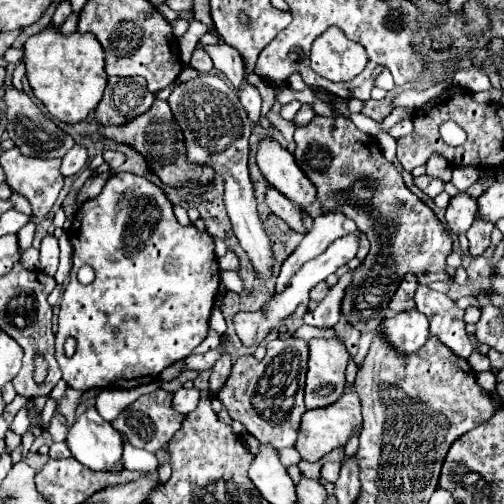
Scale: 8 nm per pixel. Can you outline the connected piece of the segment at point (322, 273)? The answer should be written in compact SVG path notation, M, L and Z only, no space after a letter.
M358 231L352 233L352 235L346 235L346 237L342 237L342 239L336 239L322 255L318 255L316 259L310 259L308 263L304 263L304 267L290 279L288 287L284 287L284 291L282 291L280 295L276 295L276 297L268 303L268 307L264 307L264 309L260 309L260 311L254 311L254 313L236 313L232 321L234 321L236 335L240 337L242 345L244 345L244 347L252 347L252 345L262 343L272 329L278 329L278 327L284 323L284 319L290 317L290 315L296 311L298 305L306 305L306 303L308 303L308 293L310 293L310 289L312 289L316 283L324 281L328 275L336 273L338 267L342 267L342 265L346 265L350 259L354 259L354 257L356 257L356 251L358 251Z

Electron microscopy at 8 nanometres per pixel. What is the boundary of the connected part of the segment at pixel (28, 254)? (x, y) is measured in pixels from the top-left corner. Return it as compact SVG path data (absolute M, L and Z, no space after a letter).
M30 247L30 249L26 249L26 251L22 253L22 259L20 259L20 263L22 263L24 267L28 267L28 269L38 269L38 257L40 257L38 249Z

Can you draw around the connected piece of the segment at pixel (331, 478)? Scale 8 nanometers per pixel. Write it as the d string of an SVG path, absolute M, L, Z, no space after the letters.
M326 461L324 463L324 467L322 467L322 479L326 479L328 483L336 483L338 473L340 473L340 463L336 463L336 461Z

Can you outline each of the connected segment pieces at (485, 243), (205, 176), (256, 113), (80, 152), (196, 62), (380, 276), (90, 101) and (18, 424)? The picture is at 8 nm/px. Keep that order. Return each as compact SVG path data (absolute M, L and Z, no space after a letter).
M476 217L474 225L472 225L472 227L468 229L468 233L466 233L468 243L470 243L468 249L470 249L470 255L472 255L472 257L478 257L478 255L482 255L488 247L492 247L492 241L490 241L492 229L494 229L492 223Z
M156 99L152 109L148 109L144 115L136 117L134 121L126 123L124 127L108 127L108 135L112 135L112 141L124 143L132 149L136 149L148 163L148 169L160 177L160 181L168 187L182 189L182 187L200 187L202 191L212 185L216 173L210 167L200 167L194 163L188 163L186 151L184 151L184 135L176 119L172 117L172 111L166 101Z
M244 81L244 85L242 85L242 89L238 91L238 95L240 95L242 107L246 109L250 121L256 123L256 121L260 119L260 95L258 95L258 91Z
M74 145L74 147L66 153L66 157L62 159L60 173L62 173L62 177L72 177L72 175L76 175L80 169L84 169L86 163L88 163L88 153L86 153L86 149L84 149L82 145Z
M196 47L196 49L194 49L190 67L194 67L194 69L200 71L200 73L208 73L208 71L214 67L214 65L212 65L212 59L210 59L210 55L204 51L204 47Z
M316 115L306 127L296 129L294 141L294 159L316 185L324 213L340 211L348 215L370 239L370 259L364 259L358 273L352 275L352 283L340 305L352 327L358 331L378 329L406 273L418 275L420 285L452 281L444 273L446 257L454 243L450 233L436 219L432 209L404 185L398 169L382 155L376 137L358 131L350 119Z
M54 25L30 37L24 45L26 77L34 97L44 103L48 113L64 123L84 121L100 103L108 75L104 71L104 51L92 33L60 35Z
M20 409L18 415L14 417L14 421L10 423L10 429L12 429L12 431L20 431L20 435L24 435L24 433L28 431L28 427L30 427L28 413L26 413L26 409Z

